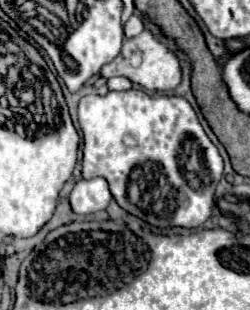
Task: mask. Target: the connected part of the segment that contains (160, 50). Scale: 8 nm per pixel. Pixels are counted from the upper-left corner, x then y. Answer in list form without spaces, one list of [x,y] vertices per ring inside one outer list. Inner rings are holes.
[[[144,29],[138,37],[124,41],[120,57],[116,57],[112,63],[104,65],[102,75],[106,79],[110,79],[114,75],[124,75],[132,83],[136,83],[148,91],[172,91],[182,81],[182,63],[180,63],[178,55],[174,51],[170,51],[164,43],[160,43],[152,31]]]

